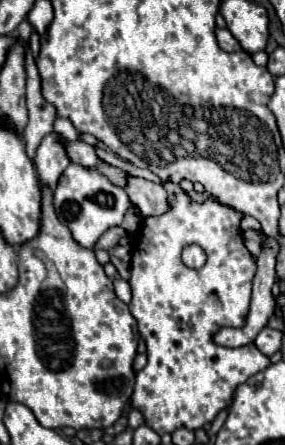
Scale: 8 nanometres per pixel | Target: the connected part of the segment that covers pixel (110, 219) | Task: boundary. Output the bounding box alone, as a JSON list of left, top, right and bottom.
[53,163,131,249]

